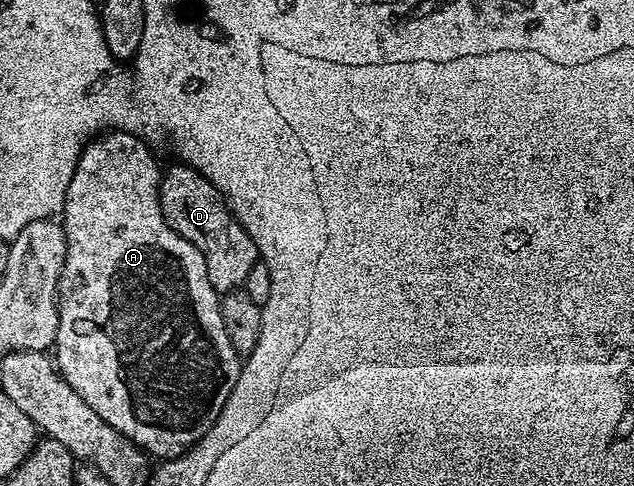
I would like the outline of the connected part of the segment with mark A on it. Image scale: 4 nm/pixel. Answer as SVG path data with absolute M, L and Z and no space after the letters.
M111 130L87 142L78 157L72 180L68 184L66 203L60 211L62 231L66 234L66 259L62 278L58 281L58 327L52 347L52 358L62 379L74 389L80 400L84 400L84 404L88 404L88 408L92 408L92 412L96 412L96 416L100 416L100 420L112 424L116 432L135 442L151 459L165 460L179 458L185 450L189 450L195 442L205 436L212 424L216 424L236 384L238 373L242 370L242 362L240 355L234 351L228 340L228 332L224 332L220 295L208 280L204 256L200 256L198 249L188 240L184 240L184 236L172 232L160 212L160 166L158 170L158 162L154 159L153 152L145 145L149 146L139 135L130 134L126 130Z

